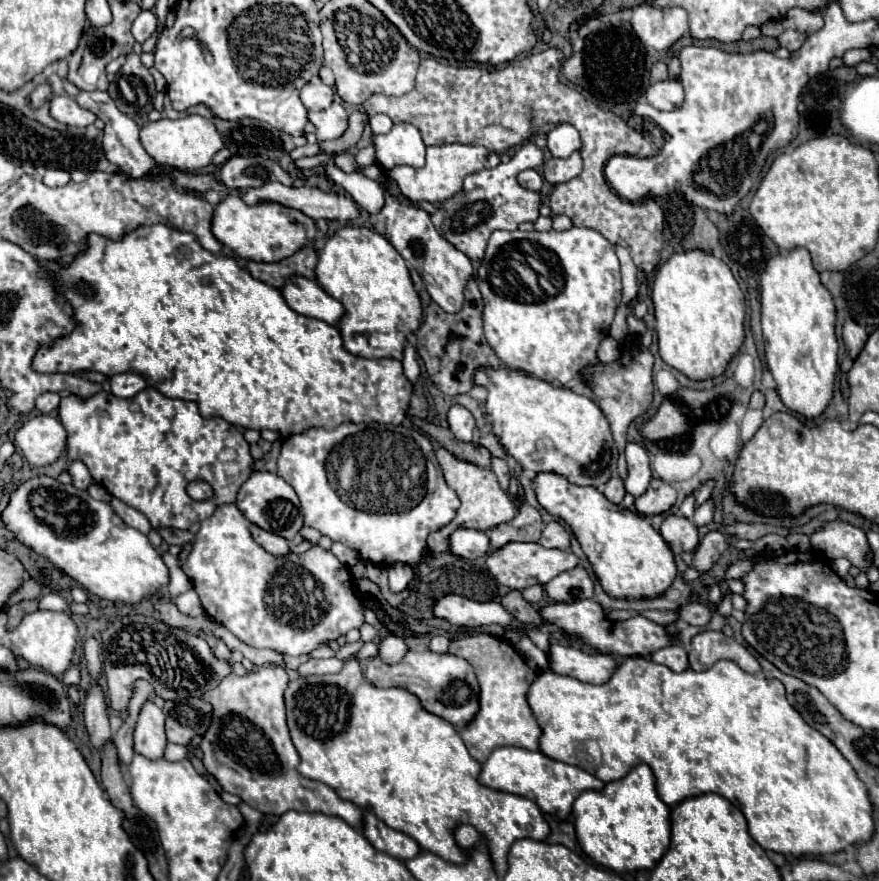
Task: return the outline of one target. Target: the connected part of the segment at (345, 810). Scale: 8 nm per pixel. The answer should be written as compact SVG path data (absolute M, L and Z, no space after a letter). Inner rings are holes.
M280 665L260 667L244 677L226 675L216 689L200 699L212 705L210 727L200 741L202 763L224 791L238 795L244 803L266 815L282 815L288 809L314 811L344 819L354 829L362 827L362 809L336 795L334 789L302 777L296 767L298 751L290 739L284 715L284 689L288 673ZM218 747L218 751L216 751ZM294 795L294 797L292 797ZM278 801L278 807L276 807Z

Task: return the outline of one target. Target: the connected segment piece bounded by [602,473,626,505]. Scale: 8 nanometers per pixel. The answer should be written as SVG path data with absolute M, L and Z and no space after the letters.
M614 473L610 477L610 481L604 485L604 491L602 493L606 495L606 499L610 499L616 505L622 501L622 497L626 495L626 489L624 489L624 483L622 483L622 479L620 479L618 473Z

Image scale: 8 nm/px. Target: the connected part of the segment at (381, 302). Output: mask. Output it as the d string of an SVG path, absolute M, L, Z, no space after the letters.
M348 227L348 237L332 235L318 255L314 273L318 285L346 307L338 325L346 351L368 359L402 359L406 335L418 329L422 307L406 261L382 235L366 227Z

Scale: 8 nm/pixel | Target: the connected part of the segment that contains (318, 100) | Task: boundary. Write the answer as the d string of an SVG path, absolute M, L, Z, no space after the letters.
M314 77L310 83L306 83L300 91L300 99L302 99L304 107L310 111L322 111L322 109L330 107L332 97L334 97L334 89L324 85L318 77Z

